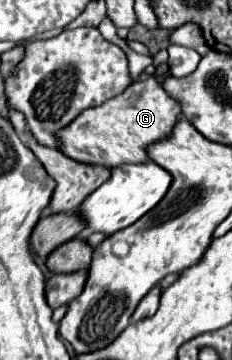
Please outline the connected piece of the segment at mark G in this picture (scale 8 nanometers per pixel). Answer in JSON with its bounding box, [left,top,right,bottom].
[57,76,179,168]

